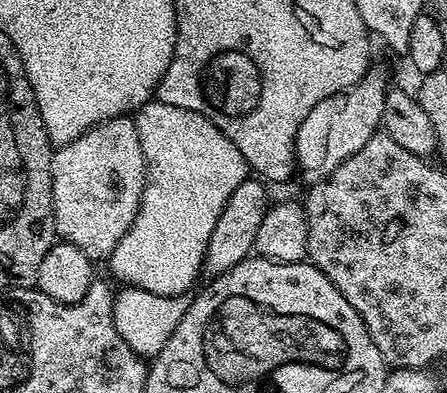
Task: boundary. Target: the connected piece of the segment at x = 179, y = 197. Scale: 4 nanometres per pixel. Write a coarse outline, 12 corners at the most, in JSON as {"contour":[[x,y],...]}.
{"contour":[[135,110],[148,164],[120,283],[195,286],[211,232],[249,176],[198,111]]}

